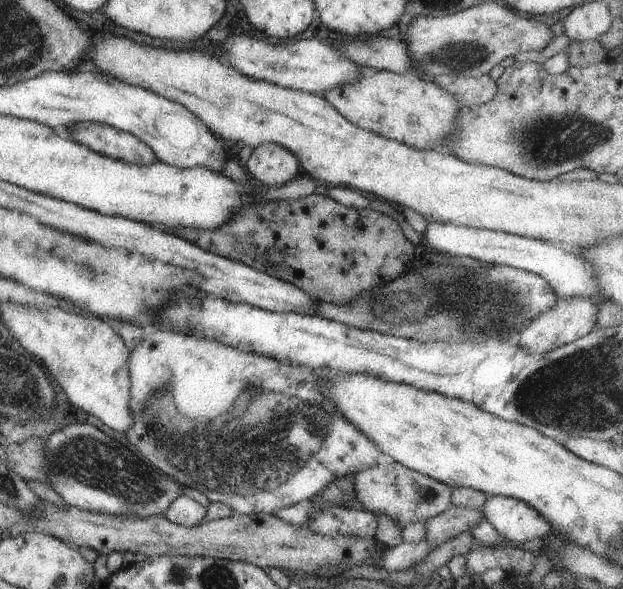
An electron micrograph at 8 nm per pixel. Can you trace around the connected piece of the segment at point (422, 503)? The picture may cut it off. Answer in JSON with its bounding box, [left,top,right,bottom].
[353,461,452,529]

